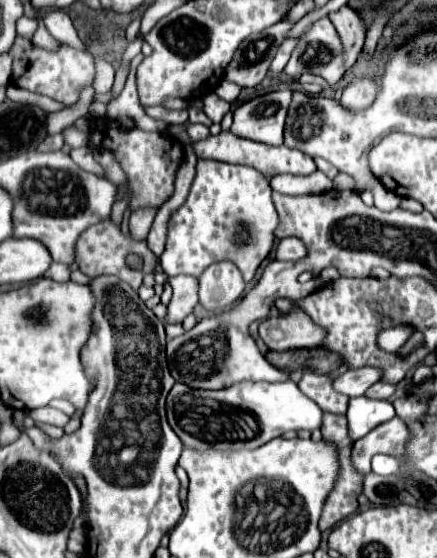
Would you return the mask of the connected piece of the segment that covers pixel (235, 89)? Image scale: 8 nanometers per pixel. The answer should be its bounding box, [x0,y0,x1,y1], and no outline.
[216,80,242,102]

